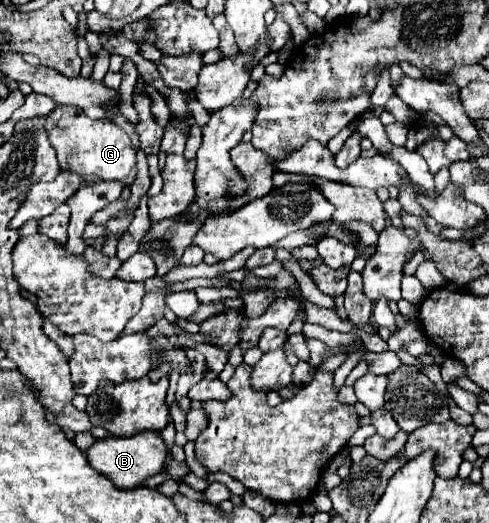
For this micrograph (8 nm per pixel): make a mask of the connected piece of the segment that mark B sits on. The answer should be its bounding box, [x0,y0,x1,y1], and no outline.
[87,431,167,489]

